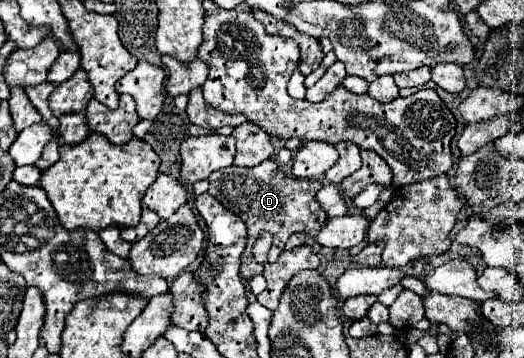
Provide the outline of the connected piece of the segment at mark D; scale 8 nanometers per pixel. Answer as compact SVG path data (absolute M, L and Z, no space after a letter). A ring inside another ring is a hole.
M270 159L262 161L260 165L250 167L250 169L236 167L236 165L218 169L208 177L208 183L210 183L208 193L212 197L216 197L226 209L236 213L246 223L248 243L242 253L244 269L240 269L240 275L244 279L250 279L252 275L262 273L262 263L258 263L252 257L252 247L262 231L268 231L274 235L274 243L268 251L268 261L274 263L290 235L308 233L310 237L316 237L318 231L322 229L322 225L326 223L326 213L314 199L316 191L322 187L322 183L318 179L292 179ZM304 203L308 203L308 207Z

